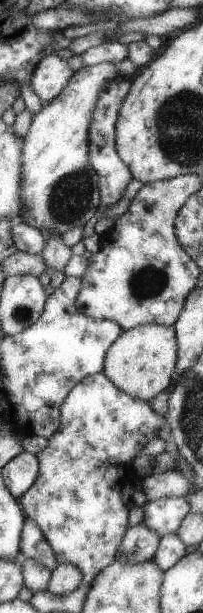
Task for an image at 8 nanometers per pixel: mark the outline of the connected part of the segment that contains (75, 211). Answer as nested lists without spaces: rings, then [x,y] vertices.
[[[111,61],[83,65],[77,72],[73,72],[63,90],[56,97],[42,104],[42,110],[33,116],[28,133],[24,137],[21,185],[23,200],[29,208],[17,221],[40,229],[46,236],[54,233],[62,235],[74,226],[85,226],[101,206],[99,175],[90,163],[89,129],[99,97],[107,89],[108,84],[118,80],[120,77],[118,70],[118,65]]]

